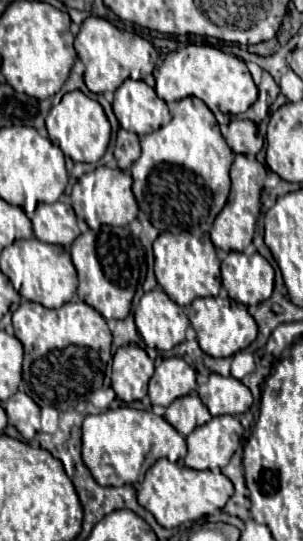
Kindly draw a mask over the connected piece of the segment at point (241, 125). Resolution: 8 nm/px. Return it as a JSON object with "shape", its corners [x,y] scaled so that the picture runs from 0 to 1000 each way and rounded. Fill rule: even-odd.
{"shape":[[[776,220],[756,227],[756,246],[749,246],[749,268],[795,287],[842,290],[861,272],[868,272],[868,253],[855,250],[848,235],[822,220]]]}

